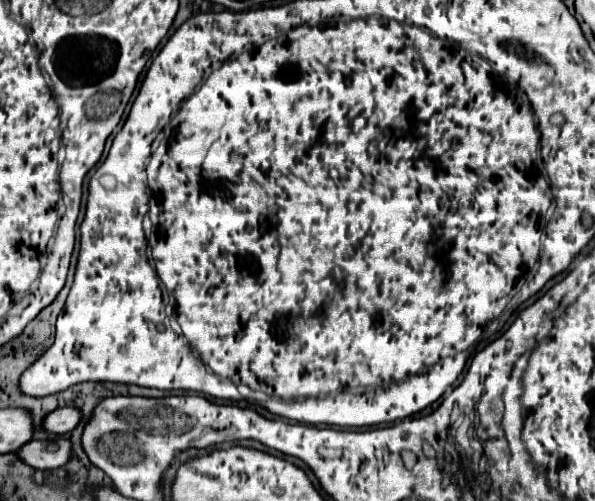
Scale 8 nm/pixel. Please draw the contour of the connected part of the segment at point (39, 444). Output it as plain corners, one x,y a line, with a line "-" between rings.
66,438
56,440
30,440
16,452
18,460
34,470
60,468
70,458
70,442

